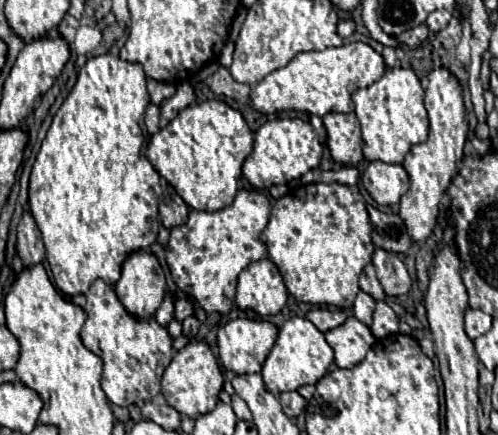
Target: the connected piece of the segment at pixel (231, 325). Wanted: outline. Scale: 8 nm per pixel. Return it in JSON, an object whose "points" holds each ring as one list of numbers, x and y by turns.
{"points":[[237,317,227,321,219,333,217,333,217,347,219,347,219,361,223,363,225,369,243,375,243,373,257,373,261,371,271,347,277,341,277,327,271,321,263,319,247,319,247,317]]}

